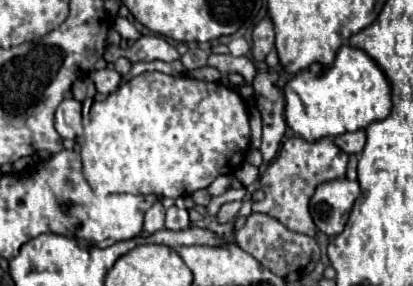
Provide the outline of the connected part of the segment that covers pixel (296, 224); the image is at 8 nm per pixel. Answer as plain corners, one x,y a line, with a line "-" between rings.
300,136
288,138
280,148
278,158
274,158
266,166
264,174
260,176
260,186
264,190
264,200
254,202
252,212
268,214
270,218
278,220
280,224
284,224
292,232
316,236
318,230
312,222
310,208
308,208
312,192
322,182
344,178
346,166
348,166
348,154
340,152
340,148
336,148
332,138
324,138
324,140
318,140
318,142
312,142
312,144
302,140

